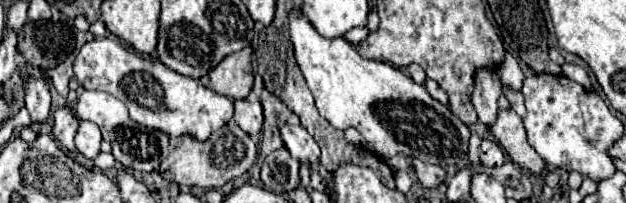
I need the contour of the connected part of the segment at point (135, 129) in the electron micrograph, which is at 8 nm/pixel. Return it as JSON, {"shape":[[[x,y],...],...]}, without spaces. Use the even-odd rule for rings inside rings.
{"shape":[[[86,90],[80,94],[80,100],[76,104],[76,114],[80,120],[88,120],[98,124],[102,138],[106,142],[112,144],[112,154],[114,158],[128,170],[142,170],[142,172],[156,172],[158,166],[166,160],[166,156],[170,154],[168,148],[168,136],[164,132],[158,132],[154,128],[146,128],[144,124],[134,124],[134,120],[130,120],[126,106],[110,96],[108,92],[96,92],[96,90]]]}

